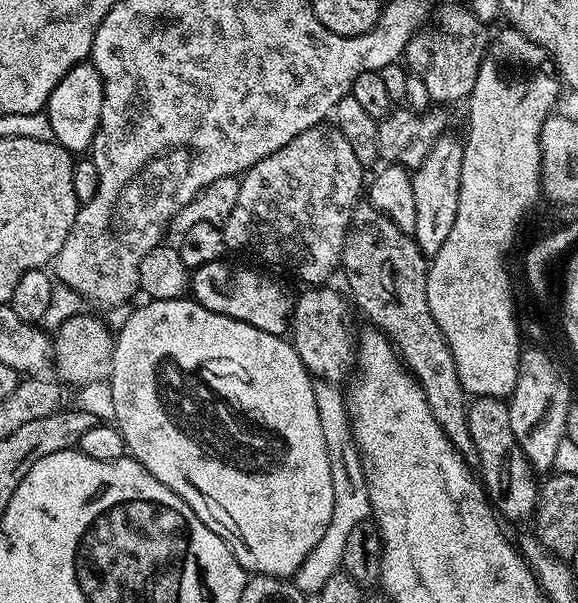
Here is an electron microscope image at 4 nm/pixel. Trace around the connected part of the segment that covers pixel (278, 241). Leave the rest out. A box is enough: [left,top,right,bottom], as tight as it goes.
[221,125,364,285]

